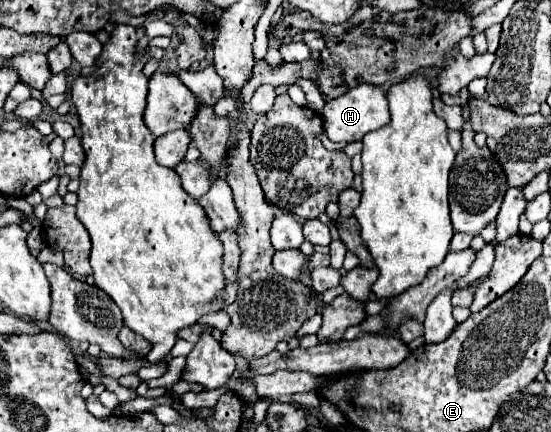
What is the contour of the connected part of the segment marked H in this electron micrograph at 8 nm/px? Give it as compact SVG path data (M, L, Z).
M374 84L356 86L354 90L346 92L344 96L328 100L326 106L324 106L324 110L322 110L322 116L324 116L326 134L328 134L328 138L332 142L356 142L366 132L378 130L378 128L382 128L382 126L386 126L390 122L390 112L388 112L386 96Z

